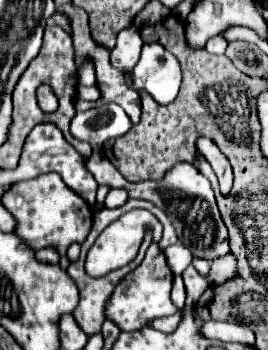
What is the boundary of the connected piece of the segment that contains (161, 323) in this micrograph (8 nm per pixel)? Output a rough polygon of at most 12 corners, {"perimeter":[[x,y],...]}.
{"perimeter":[[181,312],[155,318],[151,328],[169,334],[177,328]]}

